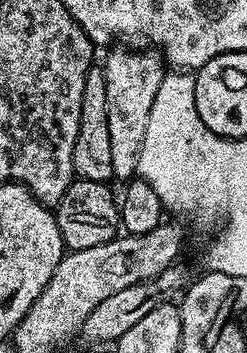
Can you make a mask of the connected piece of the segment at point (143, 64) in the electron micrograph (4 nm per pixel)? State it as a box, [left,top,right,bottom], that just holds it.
[104,46,168,182]

